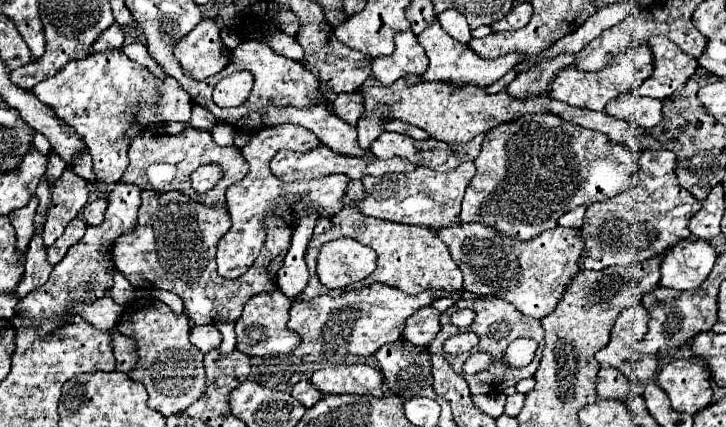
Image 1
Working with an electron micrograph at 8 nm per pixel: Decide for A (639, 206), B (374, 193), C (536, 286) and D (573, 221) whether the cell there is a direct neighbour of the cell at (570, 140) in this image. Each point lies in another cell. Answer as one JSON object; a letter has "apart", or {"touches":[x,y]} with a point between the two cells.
{"A":{"touches":[606,199]},"B":{"touches":[464,191]},"C":{"touches":[507,235]},"D":{"touches":[570,210]}}

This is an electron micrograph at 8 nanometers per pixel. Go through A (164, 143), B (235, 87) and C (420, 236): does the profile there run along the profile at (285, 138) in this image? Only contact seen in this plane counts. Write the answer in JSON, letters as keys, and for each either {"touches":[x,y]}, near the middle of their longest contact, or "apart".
{"A":{"touches":[241,178]},"B":"apart","C":{"touches":[342,200]}}

